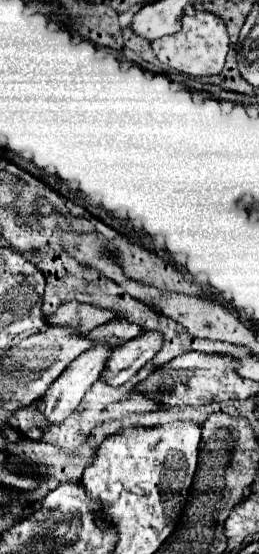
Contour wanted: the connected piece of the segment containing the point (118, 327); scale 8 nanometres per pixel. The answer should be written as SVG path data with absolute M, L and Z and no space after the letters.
M112 319L106 325L92 329L90 335L94 339L98 339L100 343L108 343L108 345L114 345L116 347L120 343L130 341L132 337L136 337L140 333L142 333L142 327L140 325L134 325L134 323L124 321L124 319Z

